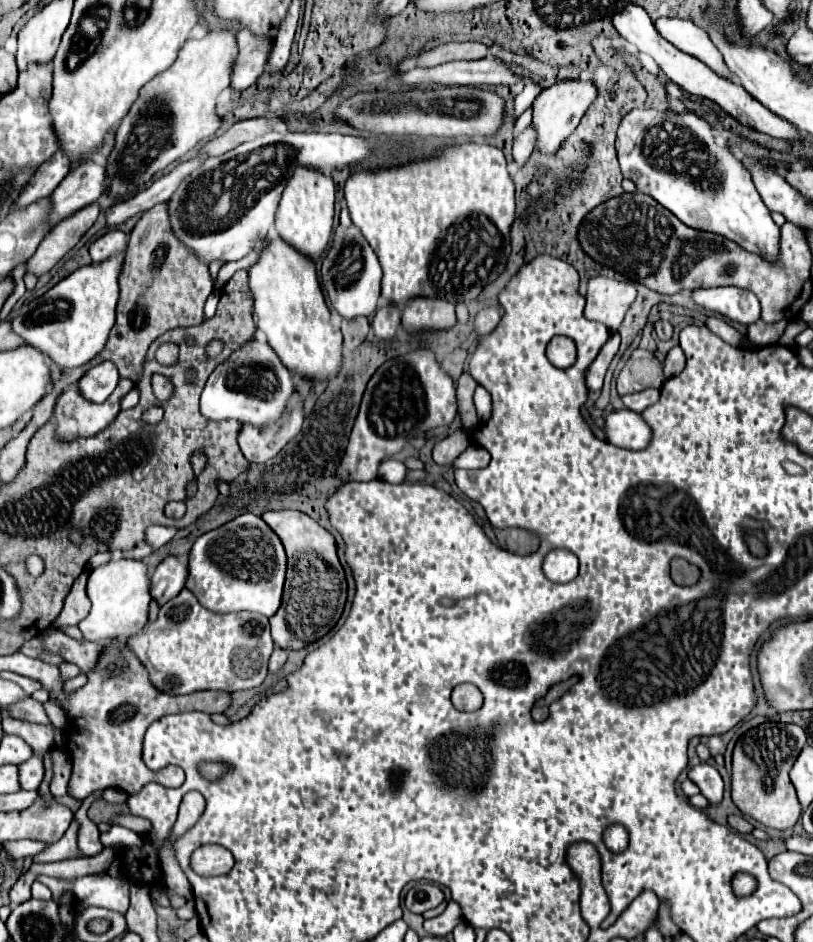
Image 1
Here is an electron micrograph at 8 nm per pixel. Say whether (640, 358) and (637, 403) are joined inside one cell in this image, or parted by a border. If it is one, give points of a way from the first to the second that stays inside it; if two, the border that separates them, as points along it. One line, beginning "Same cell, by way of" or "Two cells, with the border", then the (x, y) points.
Two cells, with the border (622, 397), (626, 394), (641, 392), (649, 388), (660, 389)

